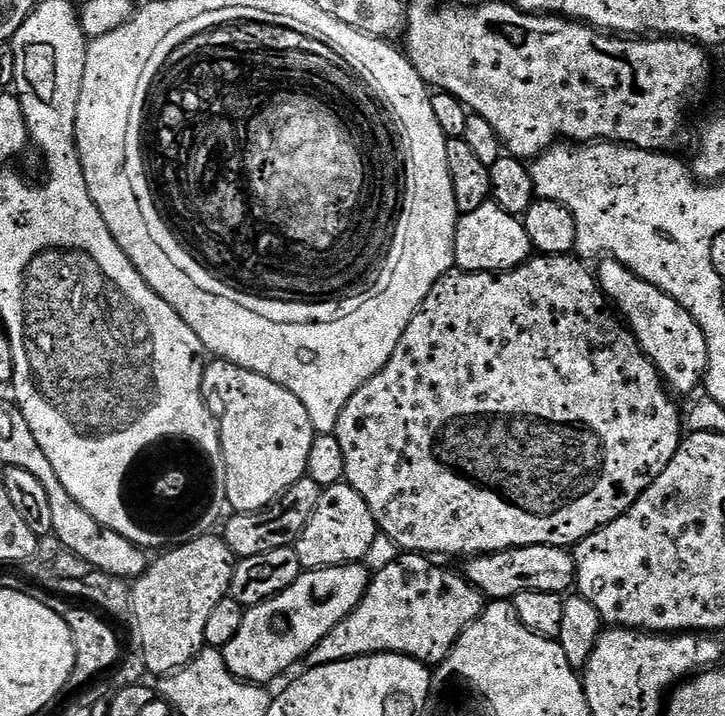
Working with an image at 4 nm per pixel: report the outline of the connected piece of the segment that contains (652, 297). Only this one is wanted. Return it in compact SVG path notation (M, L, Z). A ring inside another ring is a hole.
M604 258L599 264L600 269L597 267L594 275L600 281L600 289L632 329L641 350L660 371L665 385L673 393L699 389L708 369L708 346L706 334L702 334L698 322L694 322L694 318L690 318L690 314L682 310L670 294L658 290L658 286L650 286L650 282L638 278L629 268L622 266L622 262Z

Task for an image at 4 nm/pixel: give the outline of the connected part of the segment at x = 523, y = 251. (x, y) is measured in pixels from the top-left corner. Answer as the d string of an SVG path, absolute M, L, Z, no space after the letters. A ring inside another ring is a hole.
M494 202L478 206L478 210L465 212L460 221L456 223L456 237L454 238L454 254L456 255L455 267L462 272L510 272L523 264L533 255L534 249L530 237L523 223L517 217L511 216Z

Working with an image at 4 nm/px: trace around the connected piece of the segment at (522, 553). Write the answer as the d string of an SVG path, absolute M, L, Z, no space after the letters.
M522 546L486 556L474 556L462 568L462 575L489 601L511 600L526 590L567 593L576 582L576 557L567 548L558 546Z

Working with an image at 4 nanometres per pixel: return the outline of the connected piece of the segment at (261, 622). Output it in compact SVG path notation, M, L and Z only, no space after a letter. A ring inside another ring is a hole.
M363 563L339 564L333 568L301 571L300 577L289 588L282 590L282 594L247 609L238 634L222 649L230 674L250 684L268 686L271 685L271 680L290 671L299 660L303 661L310 650L314 650L314 646L318 646L318 642L322 642L322 638L326 638L326 634L330 634L330 630L334 630L334 626L338 626L338 622L346 618L346 614L353 612L358 602L362 602L370 579L370 572L364 567Z

